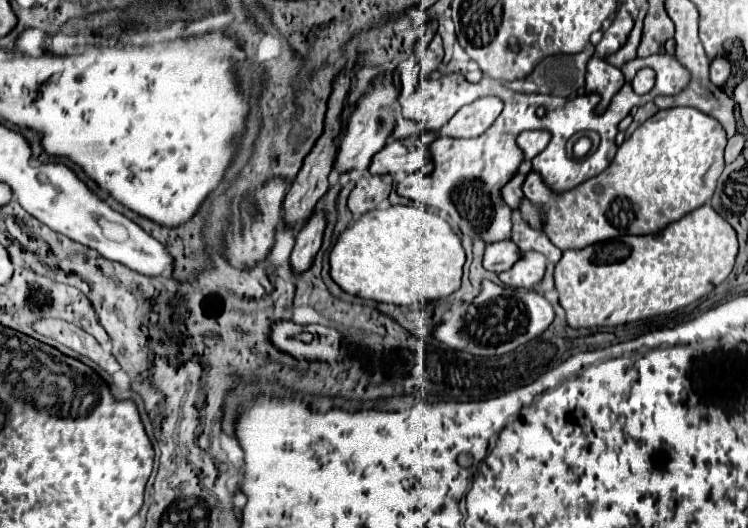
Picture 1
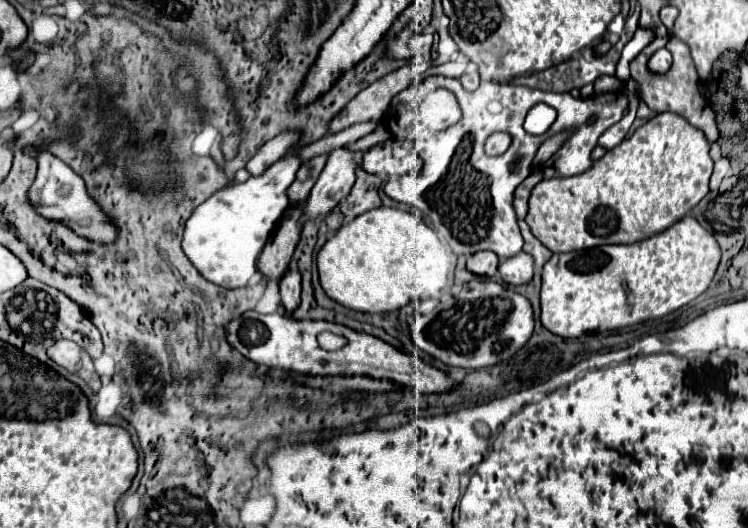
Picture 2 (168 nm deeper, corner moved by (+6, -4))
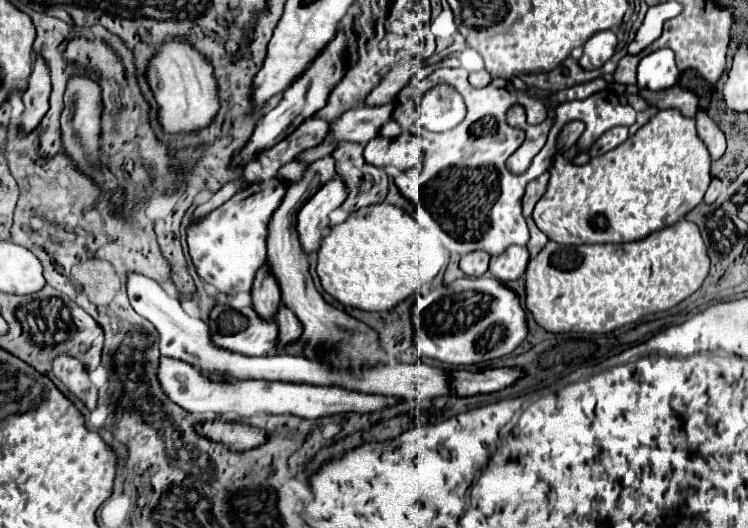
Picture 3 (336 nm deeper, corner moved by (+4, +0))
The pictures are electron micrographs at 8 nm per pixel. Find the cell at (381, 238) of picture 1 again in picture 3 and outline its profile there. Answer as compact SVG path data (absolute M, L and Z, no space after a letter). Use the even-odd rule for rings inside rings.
M378 203L368 205L366 209L358 209L358 213L352 213L344 223L332 227L330 235L322 239L316 273L320 277L322 289L338 299L338 303L362 311L390 311L414 291L428 291L432 279L442 273L446 265L448 251L444 247L438 249L438 245L430 243L426 231L404 209L388 203Z

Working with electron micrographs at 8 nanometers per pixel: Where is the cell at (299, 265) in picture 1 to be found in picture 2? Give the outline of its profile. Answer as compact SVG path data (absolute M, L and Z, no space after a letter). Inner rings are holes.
M288 269L284 277L280 279L280 295L282 295L282 305L286 311L292 311L300 303L300 271L298 269Z

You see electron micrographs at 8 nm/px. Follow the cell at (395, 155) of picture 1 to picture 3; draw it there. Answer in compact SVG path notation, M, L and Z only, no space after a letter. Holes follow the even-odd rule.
M404 131L394 139L376 137L366 145L364 157L366 161L370 161L370 165L376 165L376 167L394 165L406 171L410 167L416 167L422 161L420 137L412 135L410 131Z

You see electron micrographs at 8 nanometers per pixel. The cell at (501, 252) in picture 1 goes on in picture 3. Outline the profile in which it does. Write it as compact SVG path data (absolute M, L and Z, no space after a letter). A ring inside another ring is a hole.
M474 251L474 253L468 253L460 259L458 267L462 269L464 275L468 277L480 277L488 271L488 263L490 263L490 255L484 253L484 251Z

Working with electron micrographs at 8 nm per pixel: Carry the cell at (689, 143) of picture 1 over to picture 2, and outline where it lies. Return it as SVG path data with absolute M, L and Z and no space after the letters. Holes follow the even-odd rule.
M660 113L638 127L632 137L624 139L618 147L606 151L606 155L594 161L588 171L568 179L542 179L532 189L530 209L524 221L528 223L532 235L552 253L568 253L606 243L636 243L648 239L650 235L660 233L680 221L708 193L708 179L714 167L708 149L710 141L700 129L676 113Z

